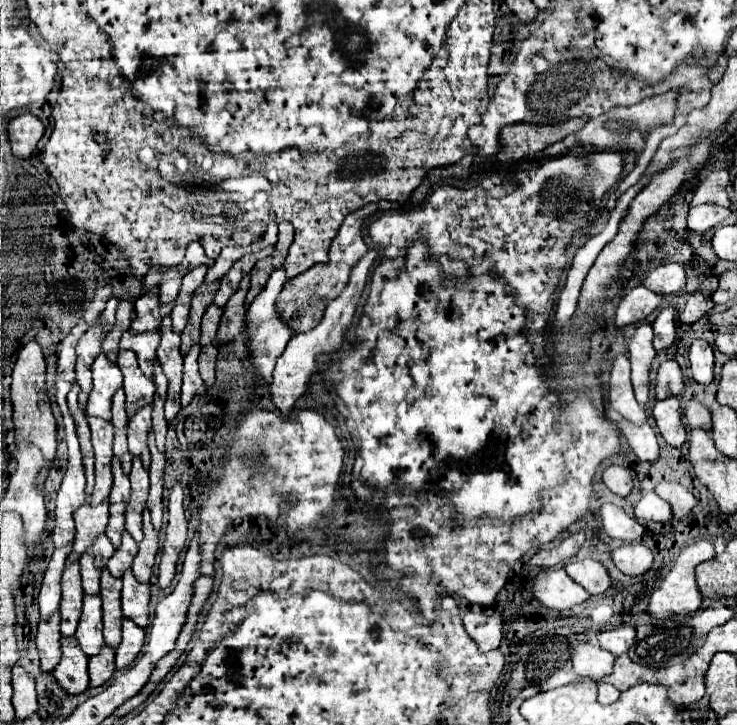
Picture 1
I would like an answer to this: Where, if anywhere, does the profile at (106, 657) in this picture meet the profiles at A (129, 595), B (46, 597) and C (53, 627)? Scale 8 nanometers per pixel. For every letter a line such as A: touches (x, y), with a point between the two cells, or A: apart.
A: apart
B: apart
C: apart

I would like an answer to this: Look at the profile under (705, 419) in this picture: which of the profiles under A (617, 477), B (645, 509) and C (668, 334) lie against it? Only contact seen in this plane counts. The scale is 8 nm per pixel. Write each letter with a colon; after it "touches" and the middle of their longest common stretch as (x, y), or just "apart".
A: apart
B: apart
C: apart

